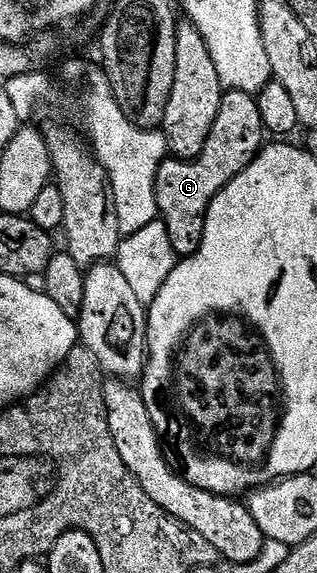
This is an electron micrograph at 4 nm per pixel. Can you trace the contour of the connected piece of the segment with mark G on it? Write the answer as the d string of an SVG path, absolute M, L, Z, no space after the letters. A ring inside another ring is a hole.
M227 90L223 93L217 122L213 122L213 130L209 130L209 142L205 142L205 150L201 150L199 157L196 160L168 158L163 161L163 165L157 170L157 182L155 183L157 206L159 207L159 219L169 230L169 242L173 242L176 257L191 256L201 246L201 238L205 234L207 211L213 198L217 198L217 194L221 194L221 190L225 190L225 186L229 186L229 182L233 182L233 178L237 178L237 174L241 174L241 170L250 166L255 157L263 151L265 147L263 136L265 137L265 129L258 99L250 92Z

